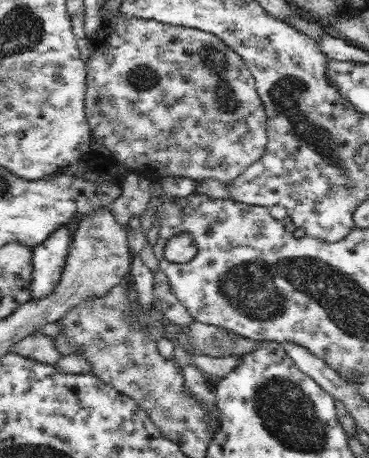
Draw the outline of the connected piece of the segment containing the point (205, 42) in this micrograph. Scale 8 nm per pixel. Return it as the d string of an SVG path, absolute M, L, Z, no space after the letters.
M113 16L109 20L103 20L102 27L90 41L90 49L90 59L86 62L87 90L84 101L86 119L92 132L91 135L97 138L100 144L106 146L110 154L119 162L125 163L130 170L139 171L144 175L148 172L153 172L153 180L163 178L165 175L175 175L196 181L213 178L221 183L229 184L250 164L255 163L263 156L268 141L267 116L255 86L254 76L251 74L249 67L243 62L241 56L225 45L217 35L199 29L167 25L151 19Z

